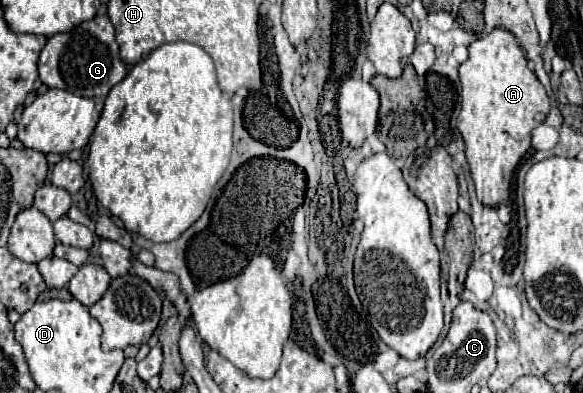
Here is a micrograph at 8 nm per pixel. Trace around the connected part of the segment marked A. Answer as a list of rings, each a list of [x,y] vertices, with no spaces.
[[[494,29],[490,35],[474,41],[470,47],[470,57],[460,65],[460,81],[462,81],[462,111],[458,117],[458,129],[466,143],[466,159],[470,165],[470,175],[476,187],[478,201],[482,205],[494,205],[508,201],[510,185],[518,163],[524,153],[530,149],[530,131],[540,125],[550,109],[550,101],[546,89],[536,79],[536,75],[526,67],[524,51],[514,41],[514,35],[504,29]]]

